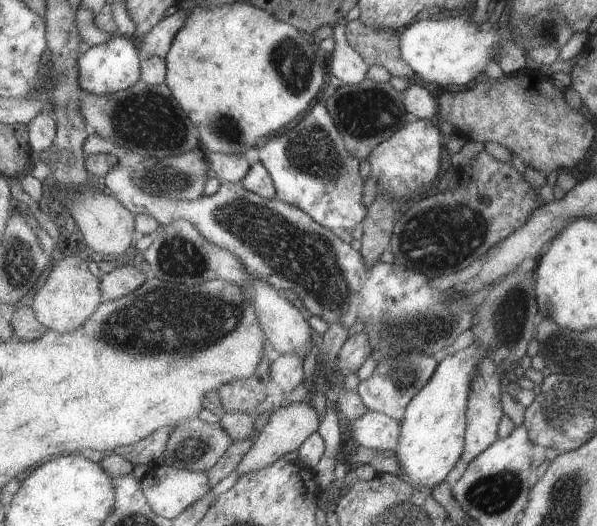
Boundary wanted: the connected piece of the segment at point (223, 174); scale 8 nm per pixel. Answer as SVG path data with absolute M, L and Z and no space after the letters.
M208 153L208 163L212 171L220 179L220 183L242 183L250 173L250 161L244 155L228 155L228 153Z

